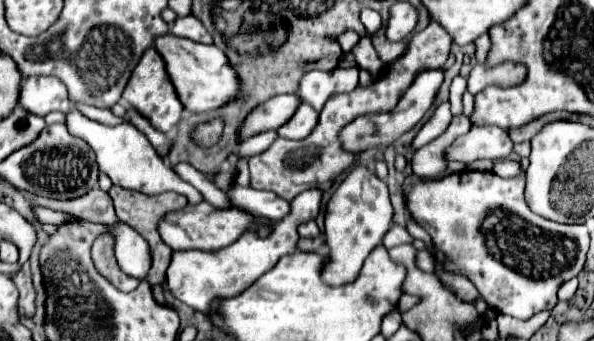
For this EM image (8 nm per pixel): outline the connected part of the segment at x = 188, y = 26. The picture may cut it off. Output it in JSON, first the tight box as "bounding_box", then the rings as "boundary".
{"bounding_box":[172,16,212,44],"boundary":[[[186,16],[186,18],[178,18],[172,26],[172,34],[180,36],[180,38],[188,38],[194,42],[202,42],[202,44],[212,44],[212,36],[210,32],[204,28],[204,24],[196,18],[196,16]]]}

